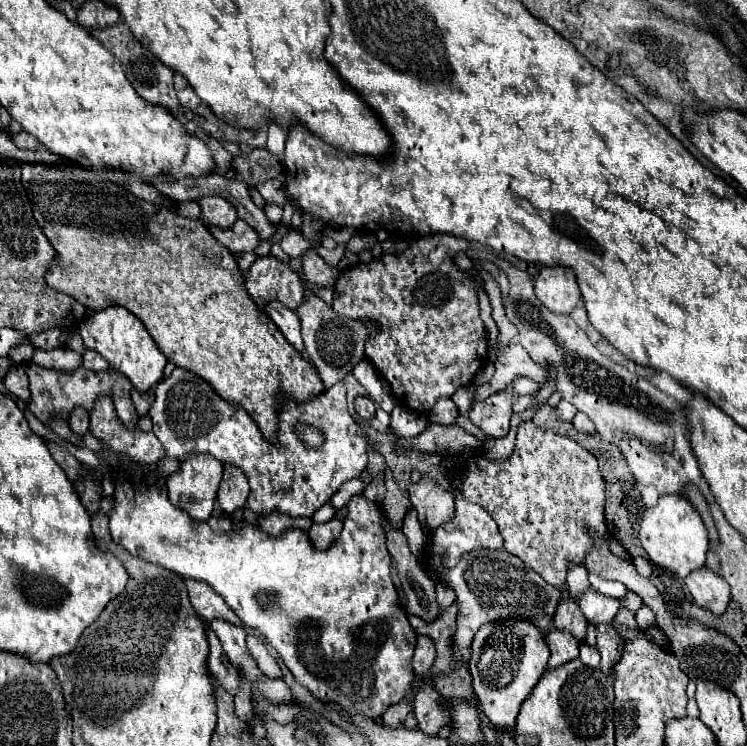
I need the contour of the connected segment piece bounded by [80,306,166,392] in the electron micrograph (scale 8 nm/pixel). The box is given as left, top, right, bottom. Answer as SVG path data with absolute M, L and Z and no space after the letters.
M110 306L100 312L90 312L90 316L80 326L80 336L86 348L102 354L114 370L118 370L132 382L138 392L146 392L162 380L166 356L160 352L144 324L126 308Z

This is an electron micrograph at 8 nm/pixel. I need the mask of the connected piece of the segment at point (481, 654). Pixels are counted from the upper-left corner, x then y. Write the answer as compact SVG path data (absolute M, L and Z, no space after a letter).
M520 620L494 622L482 626L476 632L468 668L474 680L474 692L480 700L480 706L494 728L512 730L516 726L520 704L526 700L526 696L542 678L548 658L550 652L544 642L544 634L530 622Z

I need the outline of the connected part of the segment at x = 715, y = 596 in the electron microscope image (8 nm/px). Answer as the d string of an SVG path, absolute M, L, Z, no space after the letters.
M702 568L702 570L690 572L684 582L698 606L710 610L716 616L726 612L730 602L730 586L722 582L718 574L714 574L708 568Z

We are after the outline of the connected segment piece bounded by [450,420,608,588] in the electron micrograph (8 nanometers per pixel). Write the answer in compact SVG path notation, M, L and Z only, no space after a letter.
M530 420L528 422L520 422L518 426L518 432L516 432L516 446L510 454L510 458L504 458L504 460L492 460L492 458L486 458L483 453L476 454L469 457L463 462L463 466L460 464L450 466L452 470L452 476L458 478L458 486L460 486L460 494L468 500L468 502L474 502L478 506L482 506L490 516L492 520L498 524L498 530L502 534L502 540L504 540L504 548L510 552L510 554L516 554L524 560L526 566L530 566L532 570L536 570L546 582L550 582L552 586L564 586L566 584L566 574L568 574L568 566L578 566L578 562L586 562L586 552L588 550L594 550L594 546L600 546L608 534L606 530L606 514L604 514L604 504L606 504L606 482L600 474L600 468L598 468L598 462L594 458L594 454L586 452L582 446L578 446L574 440L566 438L566 436L560 436L560 434L554 434L552 430L542 430L538 426L534 426Z

